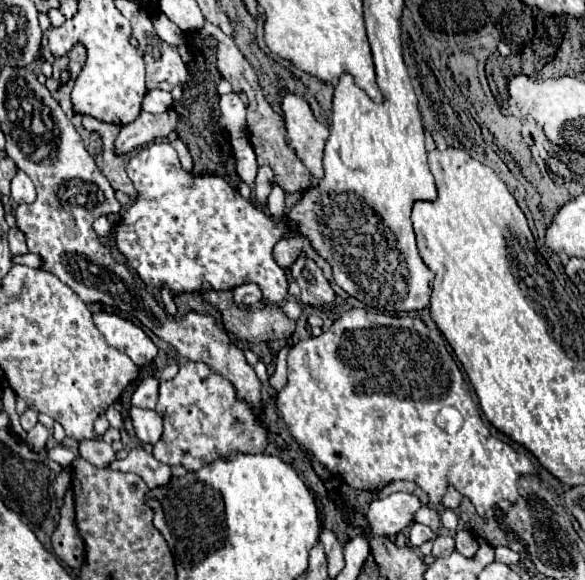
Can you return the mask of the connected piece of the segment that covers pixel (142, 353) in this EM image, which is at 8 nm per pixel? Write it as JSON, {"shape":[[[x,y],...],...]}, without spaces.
{"shape":[[[100,311],[100,313],[94,313],[94,323],[96,323],[100,335],[106,339],[106,343],[118,351],[124,349],[124,353],[136,365],[150,363],[156,357],[158,349],[152,343],[152,339],[130,319]]]}

